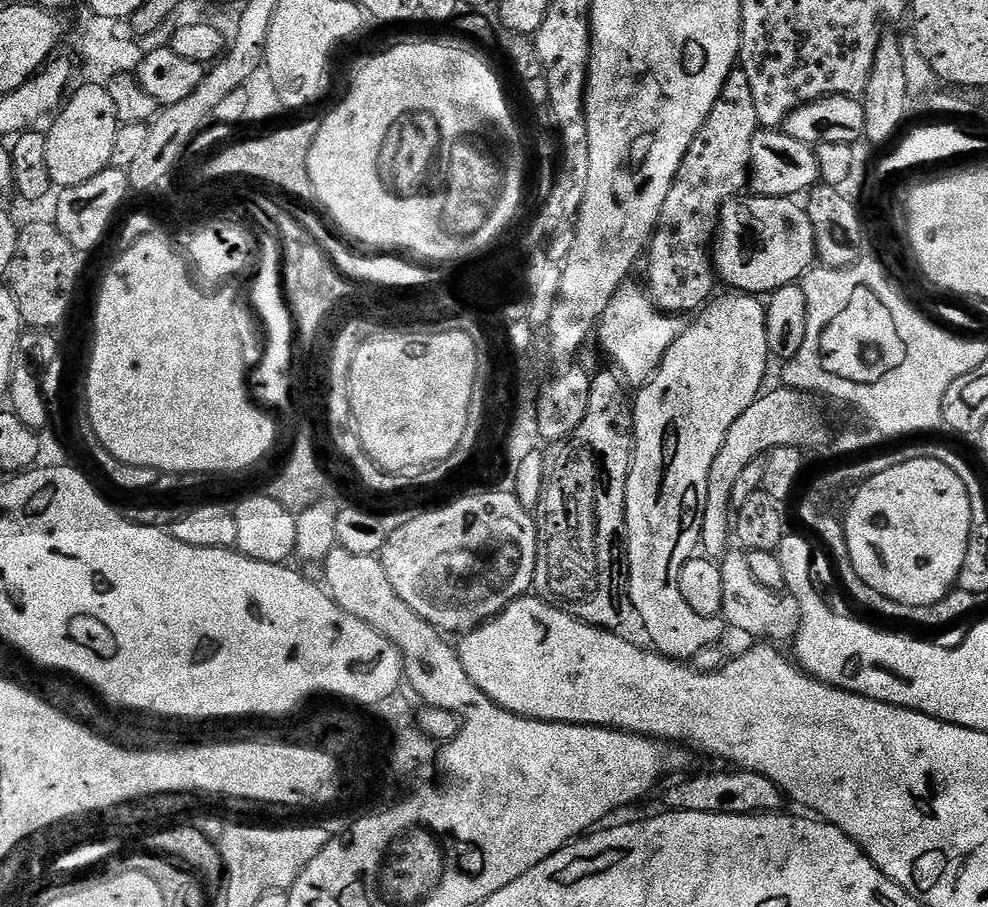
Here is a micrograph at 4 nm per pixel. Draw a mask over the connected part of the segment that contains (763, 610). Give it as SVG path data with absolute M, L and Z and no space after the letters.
M729 551L719 561L719 566L724 579L722 616L731 627L733 624L738 631L745 632L748 636L756 636L752 638L759 638L764 642L795 641L796 632L800 629L800 611L798 602L792 595L762 586L762 582L758 582L758 578L750 574L750 562L743 551Z

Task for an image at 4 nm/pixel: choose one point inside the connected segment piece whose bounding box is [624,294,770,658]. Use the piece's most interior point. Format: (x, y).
(715, 369)

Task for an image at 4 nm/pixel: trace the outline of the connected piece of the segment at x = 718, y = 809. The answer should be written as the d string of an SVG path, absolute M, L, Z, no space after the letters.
M728 770L732 772L704 772L701 776L685 775L677 784L672 784L664 792L664 800L669 809L681 812L709 812L709 814L776 814L786 804L786 797L780 785L770 782L757 772Z

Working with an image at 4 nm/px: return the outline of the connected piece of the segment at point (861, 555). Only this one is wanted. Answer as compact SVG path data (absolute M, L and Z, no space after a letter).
M918 458L882 470L882 474L863 481L856 490L843 522L850 562L854 562L858 578L862 578L870 590L878 590L878 594L902 606L930 606L946 598L946 594L957 587L967 543L971 540L970 494L962 478L942 462Z

